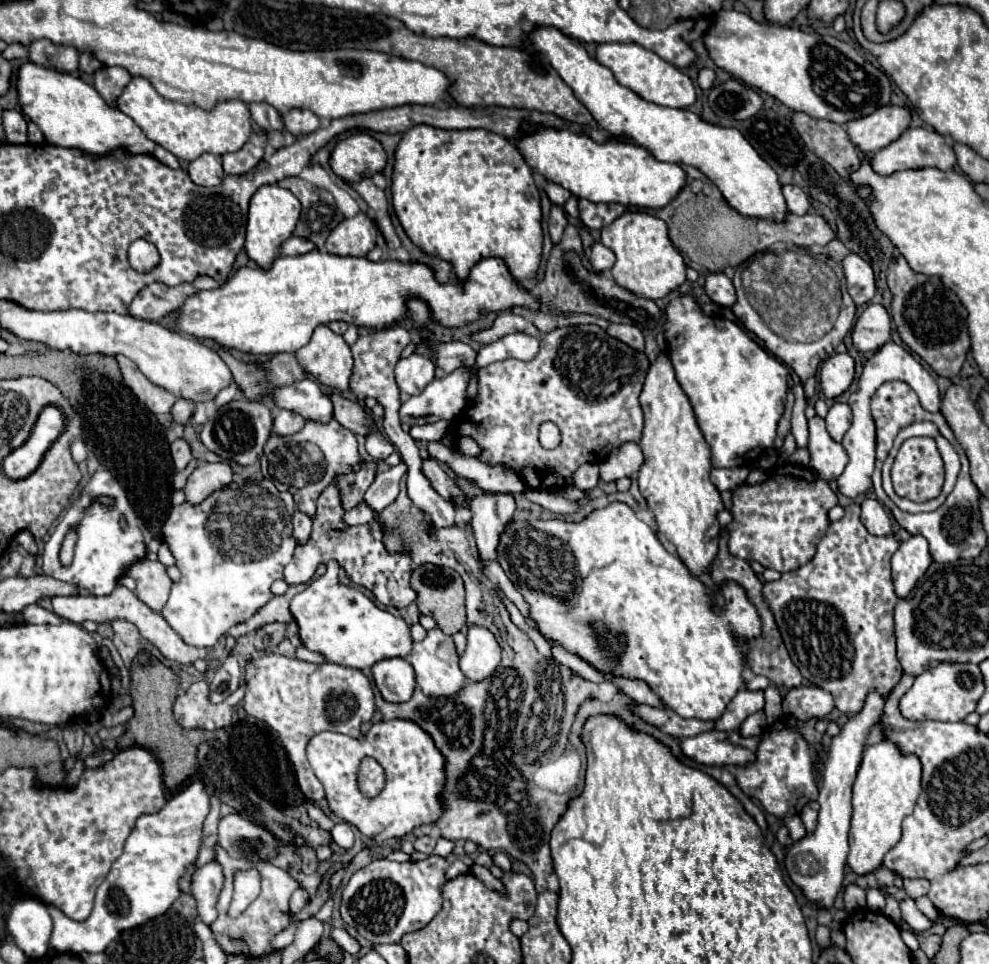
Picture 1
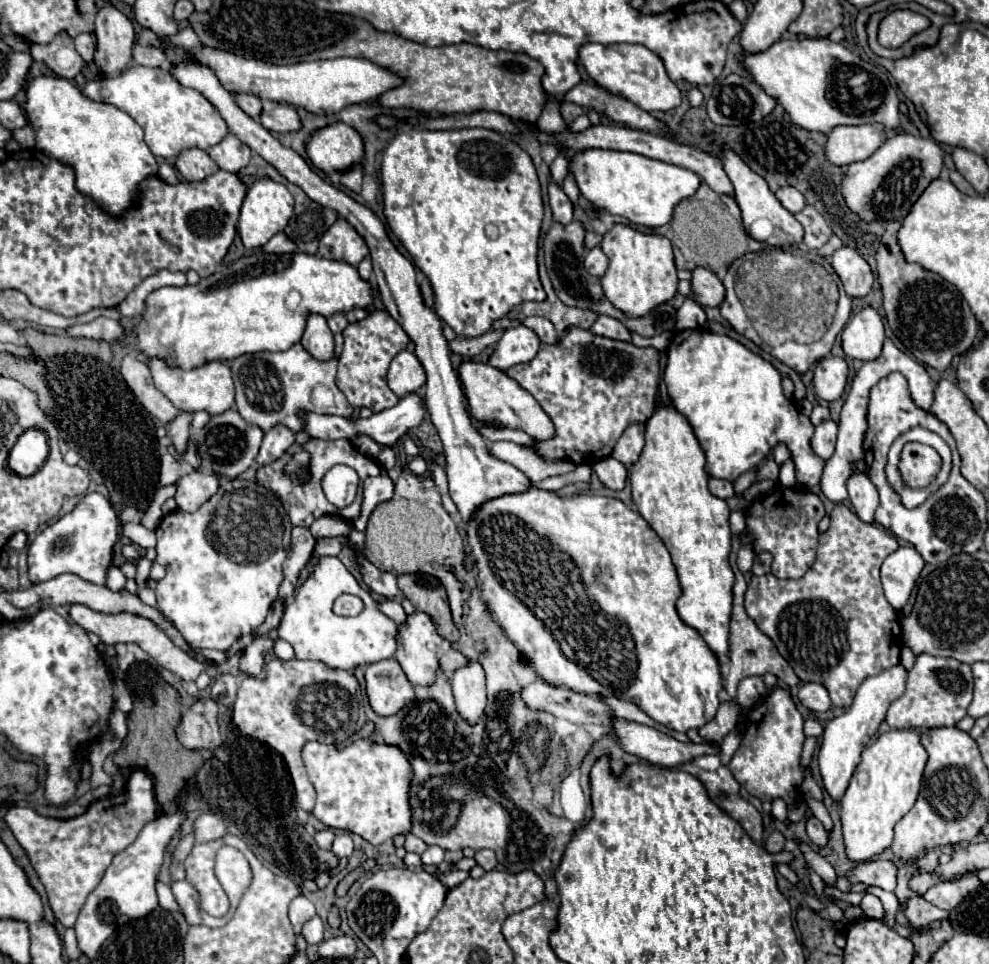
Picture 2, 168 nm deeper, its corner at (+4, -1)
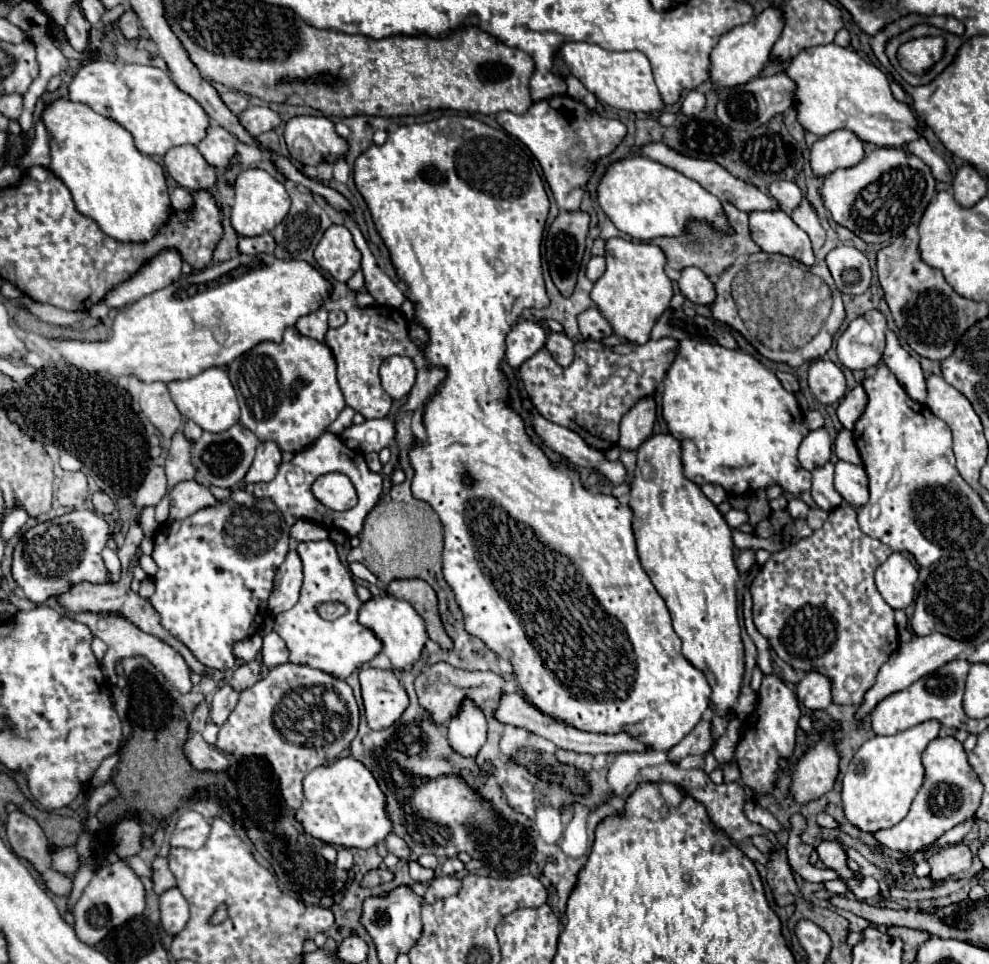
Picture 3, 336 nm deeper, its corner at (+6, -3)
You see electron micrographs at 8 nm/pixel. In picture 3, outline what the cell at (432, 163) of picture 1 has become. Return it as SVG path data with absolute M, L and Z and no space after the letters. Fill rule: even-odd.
M444 115L430 123L404 125L388 133L388 141L382 147L372 145L356 159L354 181L364 201L368 203L368 209L372 213L372 219L376 223L380 237L390 249L390 257L398 277L406 281L410 287L410 299L416 301L414 319L430 333L430 343L424 349L424 355L430 359L432 365L444 365L448 371L448 377L440 387L438 395L424 407L424 427L428 433L428 441L426 443L418 441L418 445L410 451L410 461L416 471L412 481L412 493L414 497L430 503L444 525L442 569L448 585L454 589L456 599L464 611L466 631L482 639L494 653L498 653L498 657L512 661L520 691L540 711L556 719L562 719L576 729L586 729L594 733L626 731L634 735L638 741L650 745L654 751L672 749L678 741L682 741L682 737L686 737L696 727L704 711L710 707L710 685L706 681L706 675L682 655L682 641L672 629L666 603L662 601L662 597L650 583L648 573L640 565L634 533L632 533L632 509L620 505L610 495L586 491L574 469L568 469L564 465L552 467L546 455L542 453L542 449L534 445L524 433L522 419L506 405L508 383L498 369L506 351L504 337L518 321L524 309L536 306L541 309L550 305L544 279L542 279L542 265L540 265L540 243L542 243L542 233L544 233L544 223L548 217L550 203L548 203L542 179L532 163L530 151L516 137L504 131L492 129L478 119L462 117L462 115L452 115L452 117ZM464 475L476 479L474 485L466 485Z

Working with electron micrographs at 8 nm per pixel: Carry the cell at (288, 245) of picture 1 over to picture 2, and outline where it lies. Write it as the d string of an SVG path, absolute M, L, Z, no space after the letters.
M278 233L266 245L262 245L262 249L268 253L292 253L296 251L296 245L284 233Z

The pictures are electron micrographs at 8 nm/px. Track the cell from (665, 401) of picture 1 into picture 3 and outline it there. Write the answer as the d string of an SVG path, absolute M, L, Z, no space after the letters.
M670 433L652 435L640 445L630 497L630 509L634 511L632 527L642 567L666 601L674 631L682 639L684 657L704 671L712 687L712 707L724 715L736 705L744 675L744 645L736 615L738 569L732 557L732 529L700 487L686 479L682 445Z

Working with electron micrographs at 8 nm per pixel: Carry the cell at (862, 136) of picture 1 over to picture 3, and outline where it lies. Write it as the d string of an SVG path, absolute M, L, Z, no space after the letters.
M838 129L818 139L810 149L810 165L816 175L830 175L840 167L854 167L864 159L864 141L848 131Z

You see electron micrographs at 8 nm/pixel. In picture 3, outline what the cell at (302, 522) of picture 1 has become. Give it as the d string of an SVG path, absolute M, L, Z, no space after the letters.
M294 549L286 555L286 561L284 561L280 573L282 573L280 583L276 583L276 587L274 587L274 591L270 593L270 599L268 599L268 607L274 615L294 607L298 597L300 597L302 561L300 561L300 555Z

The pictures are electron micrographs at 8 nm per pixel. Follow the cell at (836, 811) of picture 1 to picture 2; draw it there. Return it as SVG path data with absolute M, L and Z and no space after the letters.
M896 665L896 667L884 669L880 675L868 677L860 685L860 689L856 691L852 707L846 709L840 717L834 717L826 725L824 735L822 735L822 747L820 747L818 763L820 763L820 773L822 773L822 779L824 779L824 789L834 799L840 799L844 795L848 781L852 777L852 771L856 769L856 765L860 761L860 753L862 753L864 745L878 731L880 723L886 717L886 709L890 707L890 703L904 693L906 679L908 679L908 671L904 669L904 665Z

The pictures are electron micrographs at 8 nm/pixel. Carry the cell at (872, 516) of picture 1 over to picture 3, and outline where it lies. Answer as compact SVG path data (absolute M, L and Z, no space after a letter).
M846 461L836 463L836 475L834 475L834 487L844 497L846 503L852 507L862 507L870 499L868 491L868 477L862 467L850 465Z

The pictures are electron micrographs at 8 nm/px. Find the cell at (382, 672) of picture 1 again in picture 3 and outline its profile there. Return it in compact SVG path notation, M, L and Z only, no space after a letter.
M360 669L364 713L372 729L390 727L408 707L408 693L390 669Z

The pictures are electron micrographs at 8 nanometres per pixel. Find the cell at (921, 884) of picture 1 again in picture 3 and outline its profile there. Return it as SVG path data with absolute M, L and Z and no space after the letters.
M964 843L948 845L930 859L930 865L932 865L932 871L930 871L932 879L946 879L950 875L970 869L972 853Z

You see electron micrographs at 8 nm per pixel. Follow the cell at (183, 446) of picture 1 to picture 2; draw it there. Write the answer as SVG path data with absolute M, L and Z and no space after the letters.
M164 453L160 459L160 487L172 485L180 479L180 465L174 455Z

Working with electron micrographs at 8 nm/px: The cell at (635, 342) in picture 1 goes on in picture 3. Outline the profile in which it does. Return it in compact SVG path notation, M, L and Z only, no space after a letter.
M588 309L588 311L580 313L578 315L578 325L580 325L580 333L584 335L584 339L600 341L604 337L614 335L612 325L608 323L608 319L598 309Z

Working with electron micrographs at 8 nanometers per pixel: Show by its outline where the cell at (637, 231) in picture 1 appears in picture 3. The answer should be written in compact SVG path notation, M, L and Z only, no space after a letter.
M612 237L606 241L606 273L594 283L592 301L614 327L614 333L626 337L630 343L646 343L654 321L670 305L674 283L664 273L666 255L660 247L644 241L624 241Z

